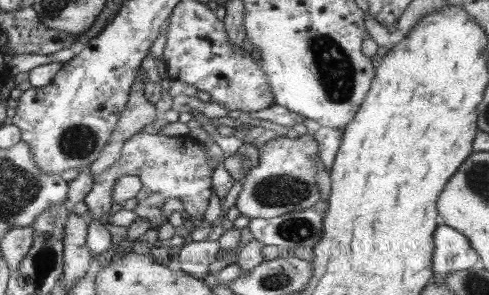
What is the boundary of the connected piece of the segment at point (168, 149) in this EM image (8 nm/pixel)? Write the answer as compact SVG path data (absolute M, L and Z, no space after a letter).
M143 131L135 133L122 147L121 157L109 169L102 171L94 178L91 192L83 200L87 204L89 217L107 216L115 205L113 204L113 187L122 175L136 175L142 184L141 191L135 197L138 205L133 210L139 218L147 218L151 228L157 229L168 221L163 216L163 206L167 199L179 199L183 209L195 222L204 224L203 215L207 211L213 192L212 174L207 164L207 154L203 143L191 136L167 137L167 135L150 135Z

